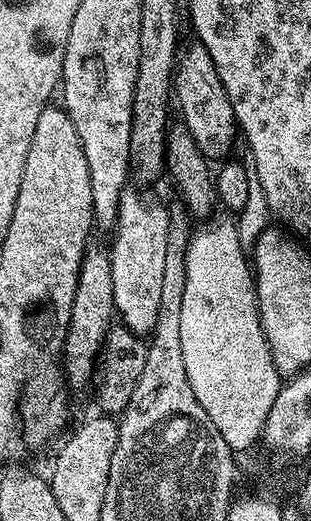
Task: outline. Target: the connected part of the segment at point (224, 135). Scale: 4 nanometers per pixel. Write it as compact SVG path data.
M191 40L184 50L182 47L178 51L173 71L173 98L176 103L179 101L182 121L204 157L208 160L226 159L230 155L227 153L235 146L237 123L225 84L221 84L221 76L217 76L217 68L213 68L213 60L209 60L205 44Z

